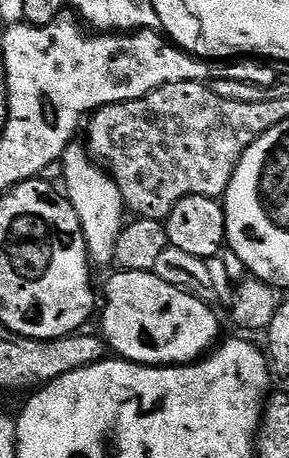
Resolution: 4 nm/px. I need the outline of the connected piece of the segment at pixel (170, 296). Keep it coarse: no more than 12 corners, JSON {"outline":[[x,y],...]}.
{"outline":[[115,271],[101,336],[138,365],[189,365],[220,340],[208,302]]}

